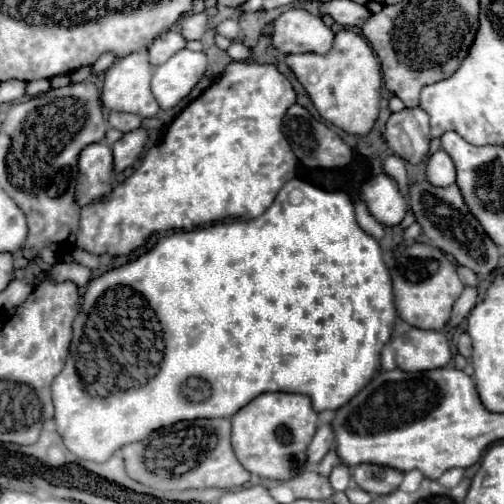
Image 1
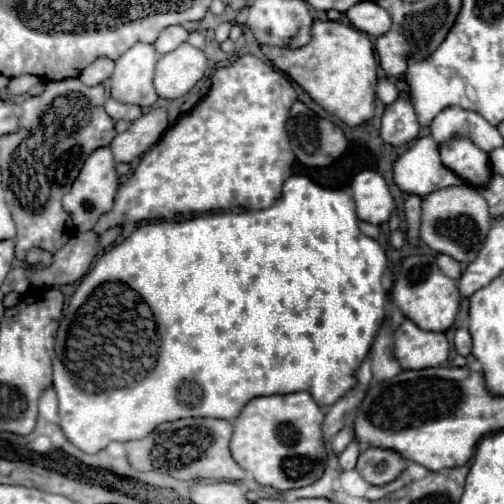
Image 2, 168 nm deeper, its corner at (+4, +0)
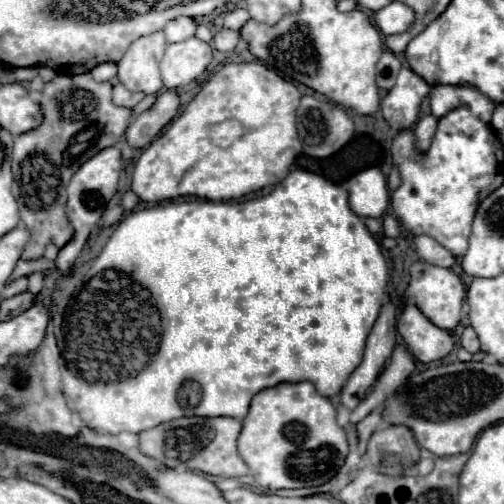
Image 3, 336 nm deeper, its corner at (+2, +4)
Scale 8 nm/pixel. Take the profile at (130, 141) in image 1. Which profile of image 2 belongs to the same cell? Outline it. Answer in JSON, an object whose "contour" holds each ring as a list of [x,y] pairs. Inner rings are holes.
{"contour":[[[151,109],[141,115],[131,127],[111,141],[111,151],[117,163],[131,163],[135,157],[143,155],[151,145],[157,143],[161,133],[167,129],[167,113],[163,109]]]}

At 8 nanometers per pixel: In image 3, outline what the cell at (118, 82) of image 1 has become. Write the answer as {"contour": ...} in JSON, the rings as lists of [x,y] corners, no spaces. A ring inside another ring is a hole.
{"contour":[[[157,31],[147,37],[139,37],[119,61],[119,81],[129,91],[159,93],[163,89],[159,75],[159,61],[165,53],[165,33]]]}

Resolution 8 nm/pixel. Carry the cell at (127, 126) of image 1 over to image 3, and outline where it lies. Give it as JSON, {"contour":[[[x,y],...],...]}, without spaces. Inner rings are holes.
{"contour":[[[117,83],[117,85],[113,87],[113,103],[115,103],[115,105],[133,109],[143,97],[145,97],[145,93],[131,93],[131,91],[125,89],[121,83]]]}

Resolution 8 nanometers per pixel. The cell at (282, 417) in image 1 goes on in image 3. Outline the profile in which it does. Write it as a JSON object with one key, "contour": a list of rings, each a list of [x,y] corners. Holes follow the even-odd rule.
{"contour":[[[309,381],[301,383],[279,383],[277,387],[269,387],[259,391],[251,409],[243,421],[243,429],[239,435],[239,455],[251,469],[259,487],[277,491],[277,489],[299,489],[299,487],[317,487],[333,479],[333,475],[343,465],[349,453],[349,443],[345,429],[337,423],[337,411],[329,397],[323,397],[315,391],[315,385]]]}

